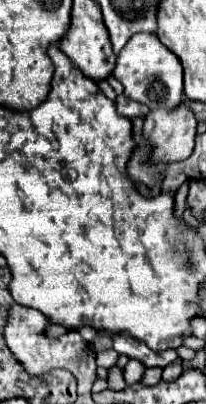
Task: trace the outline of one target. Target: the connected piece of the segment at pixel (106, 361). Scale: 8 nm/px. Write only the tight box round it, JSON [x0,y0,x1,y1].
[97,349,119,367]

